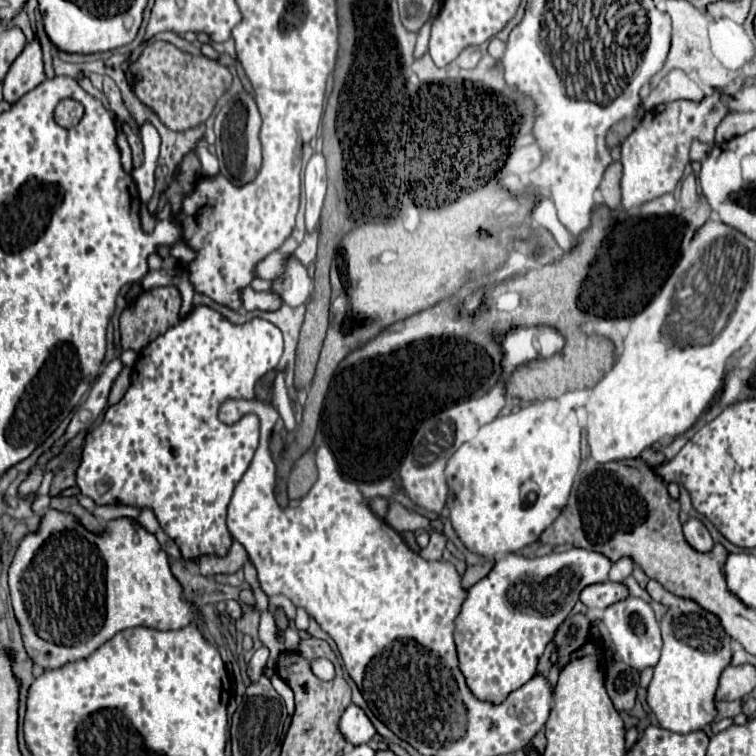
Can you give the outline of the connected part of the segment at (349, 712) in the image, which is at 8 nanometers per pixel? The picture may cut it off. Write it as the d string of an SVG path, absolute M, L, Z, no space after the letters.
M350 704L340 718L340 734L344 736L348 744L360 746L360 744L370 742L376 730L372 722L368 720L368 716L364 714L364 710L358 708L356 704Z

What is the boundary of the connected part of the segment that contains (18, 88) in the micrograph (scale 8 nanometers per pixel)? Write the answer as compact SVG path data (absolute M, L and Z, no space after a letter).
M32 40L24 46L20 52L20 58L12 62L6 78L4 78L4 100L16 102L26 92L36 88L40 82L44 82L44 64L42 64L42 48L38 40Z

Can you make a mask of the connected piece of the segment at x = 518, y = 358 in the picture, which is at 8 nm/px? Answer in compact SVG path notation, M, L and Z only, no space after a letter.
M546 326L536 328L516 328L506 334L502 340L504 360L502 360L502 378L506 378L516 366L530 362L534 358L548 358L560 352L564 338Z

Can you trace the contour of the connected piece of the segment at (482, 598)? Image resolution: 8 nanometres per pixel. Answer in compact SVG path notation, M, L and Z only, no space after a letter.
M570 548L562 554L524 558L502 556L492 572L476 582L456 618L454 640L460 670L476 698L500 704L506 696L536 674L538 658L552 640L556 628L578 602L580 590L588 584L606 582L612 562L600 552Z

